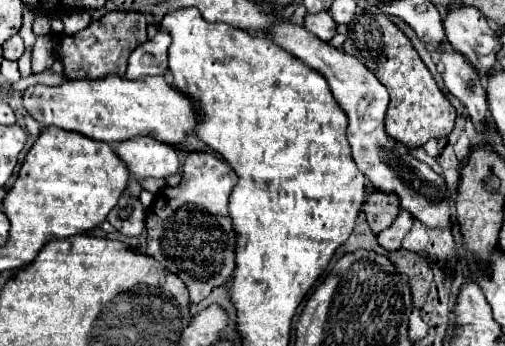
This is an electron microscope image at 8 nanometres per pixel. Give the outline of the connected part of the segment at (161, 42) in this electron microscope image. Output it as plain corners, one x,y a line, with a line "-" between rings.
156,33
146,43
138,45
128,59
128,79
140,79
142,75
164,75
168,71
168,33

